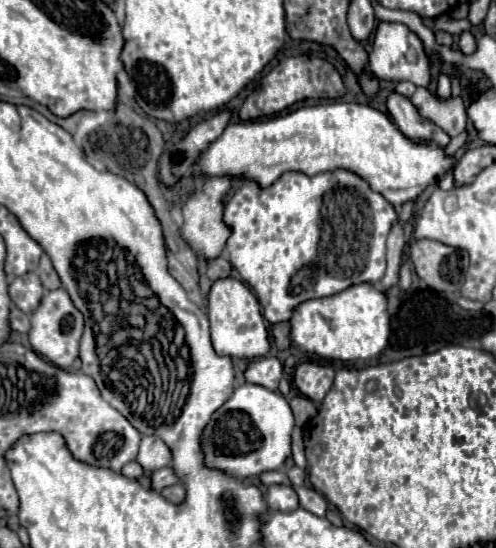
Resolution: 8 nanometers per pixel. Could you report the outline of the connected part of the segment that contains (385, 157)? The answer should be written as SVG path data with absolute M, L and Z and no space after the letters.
M327 101L313 107L301 107L293 113L269 117L263 121L249 123L229 123L219 139L215 139L201 153L199 161L193 165L195 177L223 177L223 173L231 173L231 177L255 181L257 185L271 185L287 171L299 171L307 175L331 171L331 169L347 169L355 175L363 177L379 195L383 195L393 207L399 207L407 201L417 199L429 183L435 181L437 175L445 175L457 161L447 157L441 147L435 143L413 143L409 141L397 125L383 115L381 111L357 102Z

